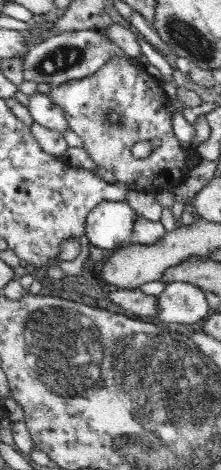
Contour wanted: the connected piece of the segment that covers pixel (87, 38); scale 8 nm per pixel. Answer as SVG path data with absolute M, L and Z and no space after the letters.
M77 30L51 36L44 42L30 46L29 53L22 60L21 72L27 81L49 83L53 86L93 75L111 57L126 57L131 63L141 66L136 57L125 55L125 52L111 42L103 32L97 30Z

